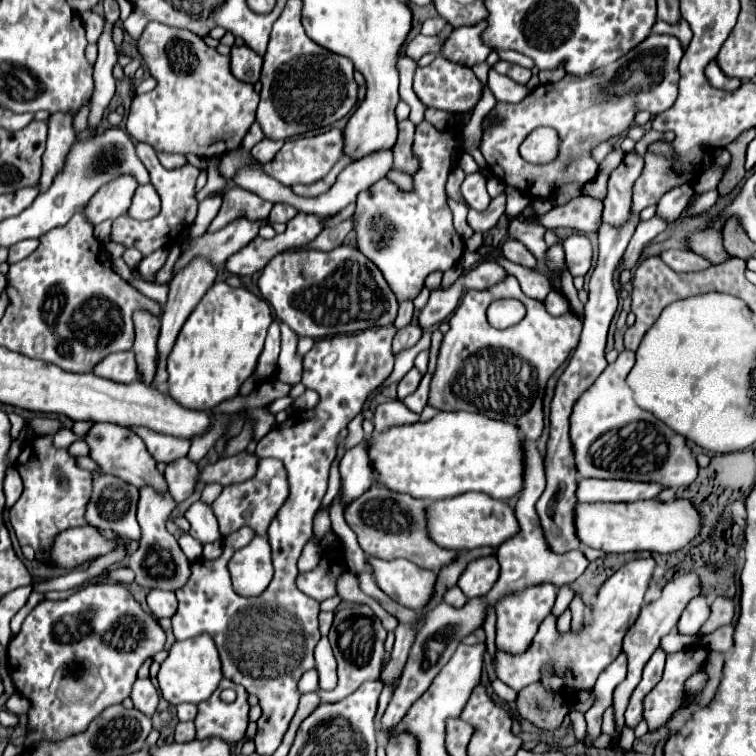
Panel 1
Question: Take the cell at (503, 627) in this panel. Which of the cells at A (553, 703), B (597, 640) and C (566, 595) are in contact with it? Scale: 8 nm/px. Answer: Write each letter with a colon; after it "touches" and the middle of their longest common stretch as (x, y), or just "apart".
A: apart
B: touches (528, 644)
C: touches (553, 603)

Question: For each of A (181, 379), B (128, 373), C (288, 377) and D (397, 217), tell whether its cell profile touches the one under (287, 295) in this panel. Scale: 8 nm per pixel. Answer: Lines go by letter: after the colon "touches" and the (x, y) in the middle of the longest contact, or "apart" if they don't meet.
A: touches (268, 303)
B: apart
C: touches (290, 328)
D: touches (379, 270)

